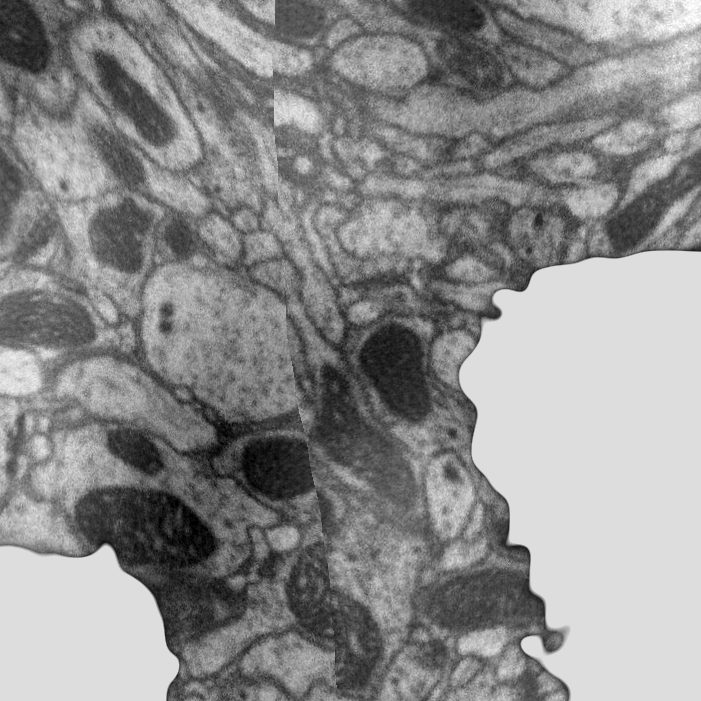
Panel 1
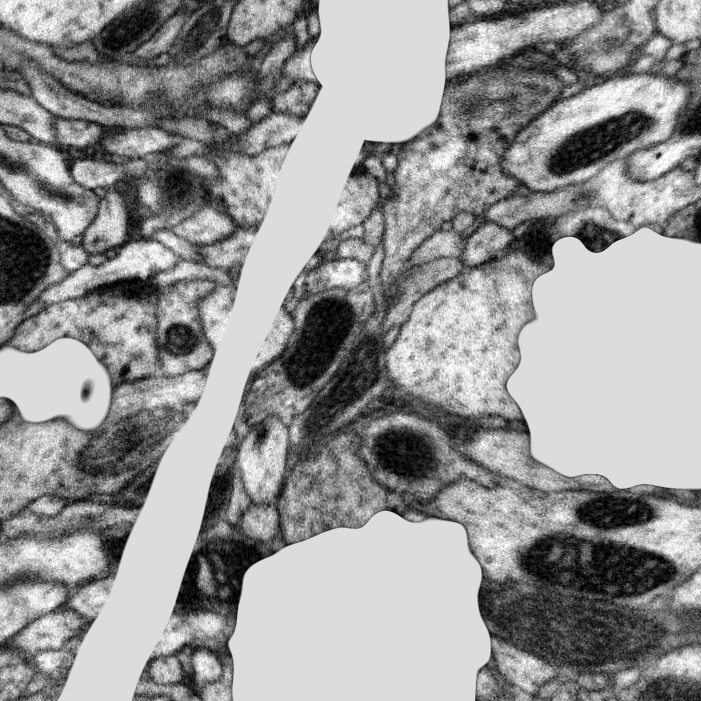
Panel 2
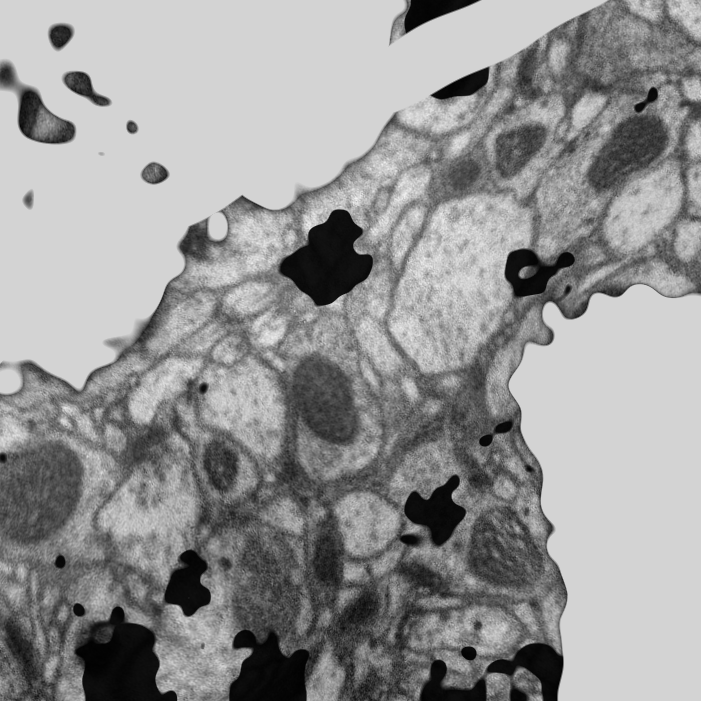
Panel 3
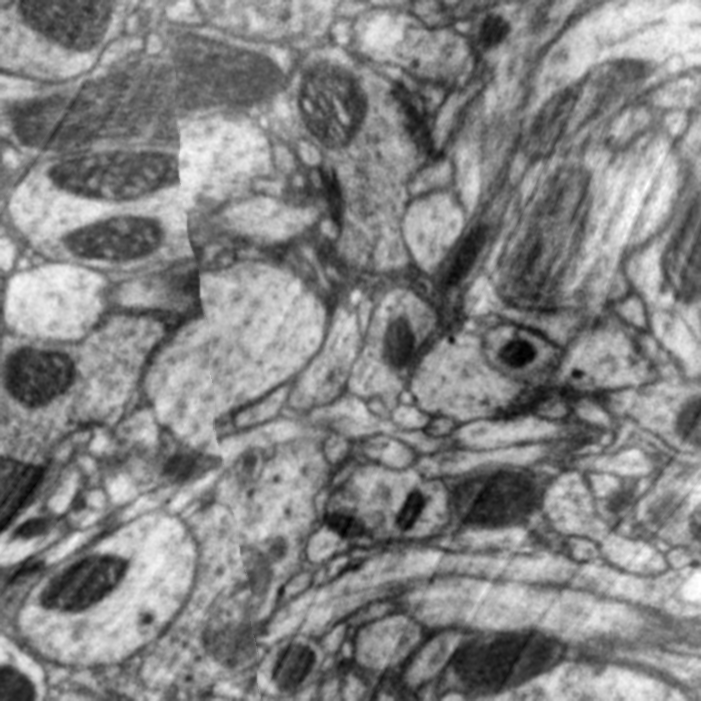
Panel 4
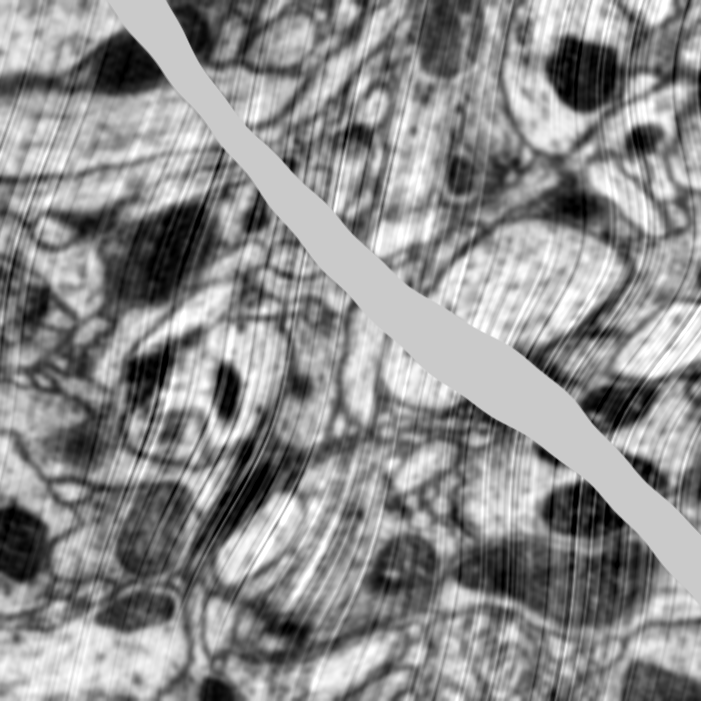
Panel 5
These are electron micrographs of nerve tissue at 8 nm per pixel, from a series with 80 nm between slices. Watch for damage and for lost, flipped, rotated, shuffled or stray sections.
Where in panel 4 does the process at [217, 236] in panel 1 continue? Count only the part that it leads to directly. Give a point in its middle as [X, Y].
[268, 407]

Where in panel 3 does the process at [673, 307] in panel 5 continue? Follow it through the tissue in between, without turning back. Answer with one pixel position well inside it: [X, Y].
[645, 207]

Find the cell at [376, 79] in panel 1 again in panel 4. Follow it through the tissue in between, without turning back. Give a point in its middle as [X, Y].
[378, 646]

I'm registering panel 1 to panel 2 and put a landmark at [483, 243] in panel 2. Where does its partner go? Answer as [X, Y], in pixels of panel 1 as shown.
[230, 246]

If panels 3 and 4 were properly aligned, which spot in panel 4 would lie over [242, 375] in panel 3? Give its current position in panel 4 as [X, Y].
[439, 400]

